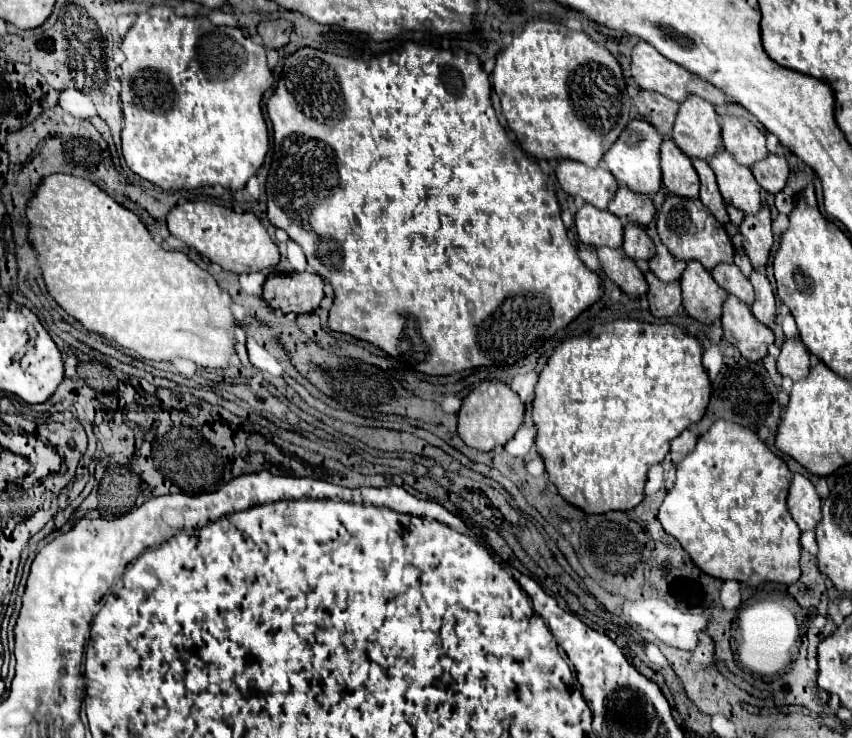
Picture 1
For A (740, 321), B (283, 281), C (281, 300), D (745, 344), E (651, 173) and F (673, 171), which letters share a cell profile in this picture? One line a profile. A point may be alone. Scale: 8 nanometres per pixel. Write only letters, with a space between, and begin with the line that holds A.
A D
B C
E
F

